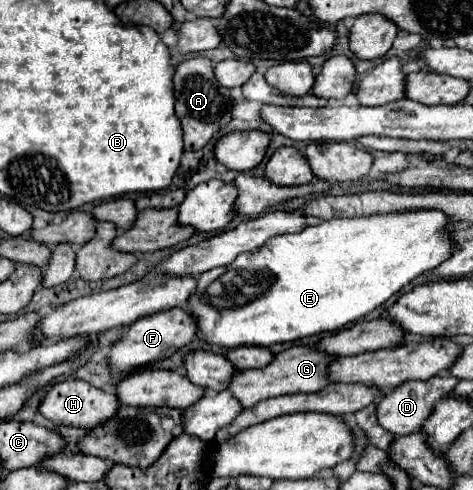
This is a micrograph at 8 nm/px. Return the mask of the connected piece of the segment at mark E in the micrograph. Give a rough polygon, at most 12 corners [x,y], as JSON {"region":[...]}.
{"region":[[437,210],[315,222],[201,274],[211,346],[339,330],[455,250]]}

